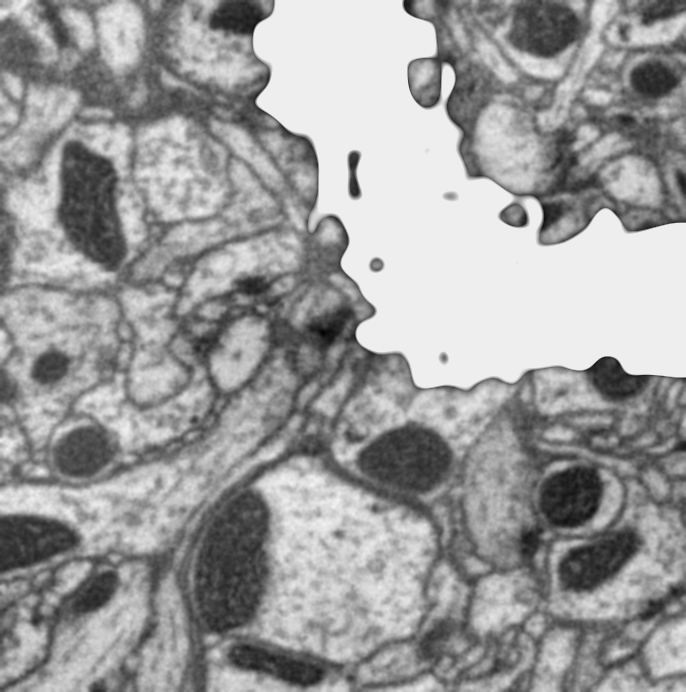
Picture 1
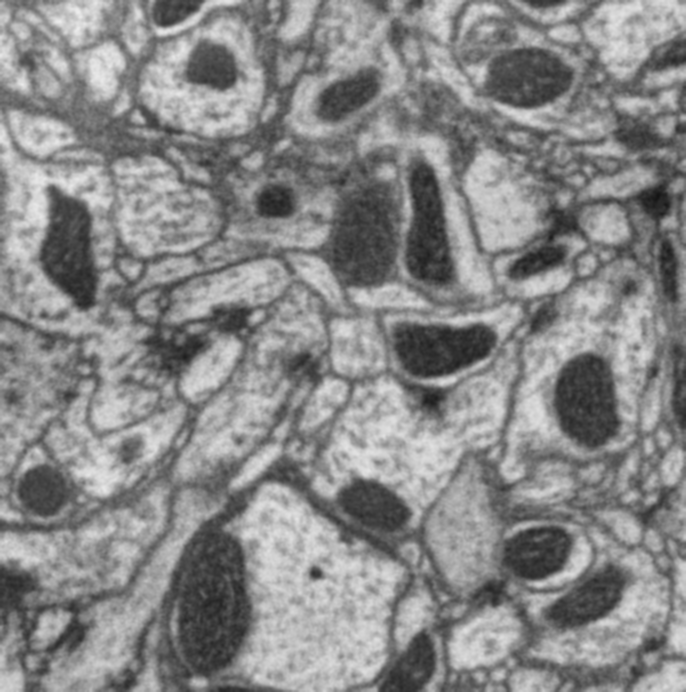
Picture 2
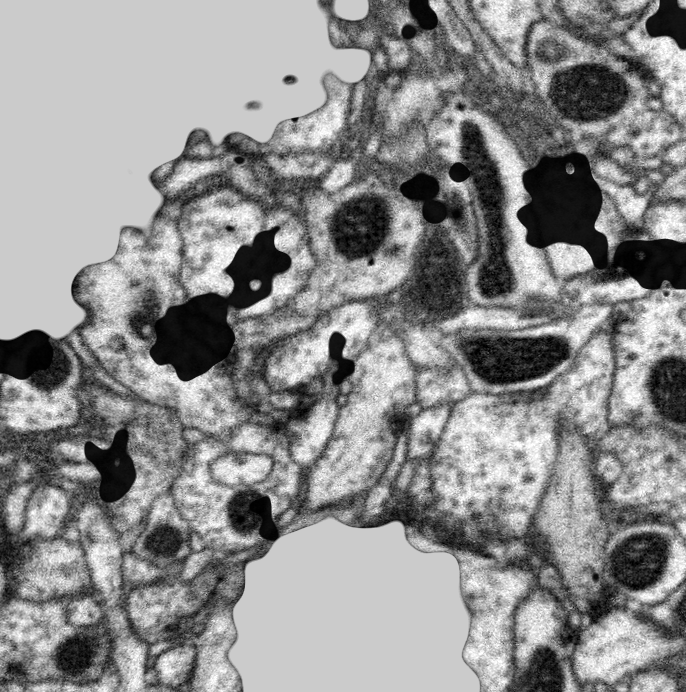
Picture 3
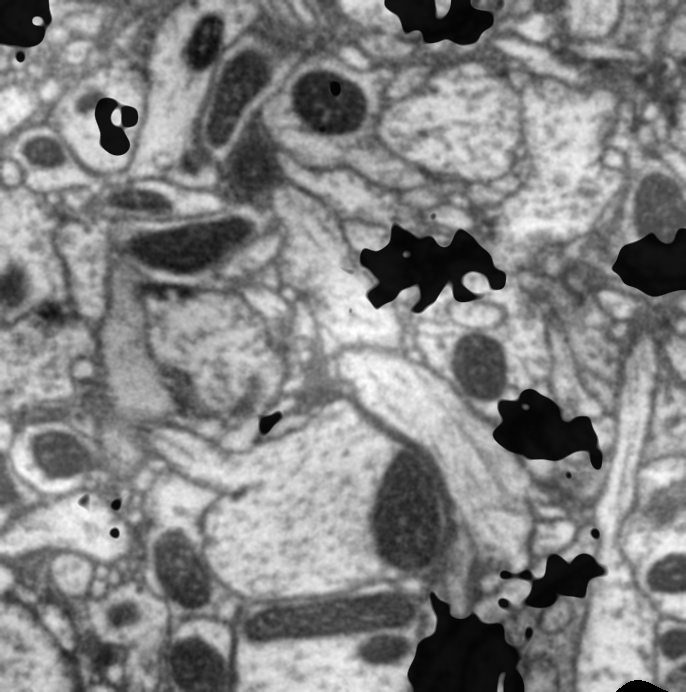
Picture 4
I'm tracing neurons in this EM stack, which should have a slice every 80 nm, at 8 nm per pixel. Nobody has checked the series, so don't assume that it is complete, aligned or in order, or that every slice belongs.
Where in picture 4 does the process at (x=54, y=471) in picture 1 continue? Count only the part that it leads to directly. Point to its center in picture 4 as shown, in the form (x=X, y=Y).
(x=573, y=400)

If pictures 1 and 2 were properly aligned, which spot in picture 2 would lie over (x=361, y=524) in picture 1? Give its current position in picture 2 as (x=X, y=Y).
(x=334, y=567)

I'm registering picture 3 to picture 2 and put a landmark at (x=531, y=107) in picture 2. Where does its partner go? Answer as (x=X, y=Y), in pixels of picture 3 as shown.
(x=593, y=124)

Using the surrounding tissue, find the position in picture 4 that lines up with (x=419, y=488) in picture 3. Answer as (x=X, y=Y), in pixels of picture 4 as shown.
(x=307, y=373)

